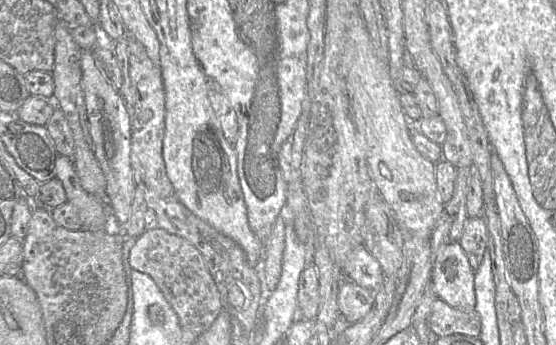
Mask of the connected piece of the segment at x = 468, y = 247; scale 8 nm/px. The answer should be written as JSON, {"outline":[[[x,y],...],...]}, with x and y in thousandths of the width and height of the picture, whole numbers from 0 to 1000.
{"outline":[[[869,623],[838,635],[824,701],[842,745],[849,783],[856,786],[867,762],[879,701],[878,658]]]}

